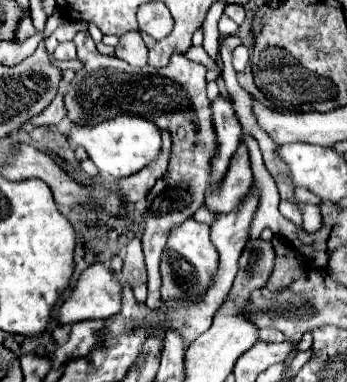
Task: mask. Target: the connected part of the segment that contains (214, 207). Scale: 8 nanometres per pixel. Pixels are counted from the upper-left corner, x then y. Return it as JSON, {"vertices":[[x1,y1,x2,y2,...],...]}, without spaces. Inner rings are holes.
{"vertices":[[240,144,238,152,234,154,228,174,224,176,220,188,206,196,206,204,212,212,232,212,236,204,240,204,252,192,252,170,248,160,248,150]]}

